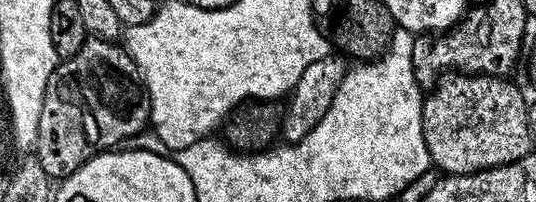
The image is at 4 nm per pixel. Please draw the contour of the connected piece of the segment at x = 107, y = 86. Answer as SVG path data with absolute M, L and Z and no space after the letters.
M88 37L81 52L72 58L62 59L49 76L45 100L41 104L39 131L33 136L33 154L39 158L51 180L62 180L77 172L77 168L93 156L118 147L126 137L137 136L147 130L150 121L151 101L147 85L143 83L143 73L134 58L127 55L118 41L107 42L104 38Z

